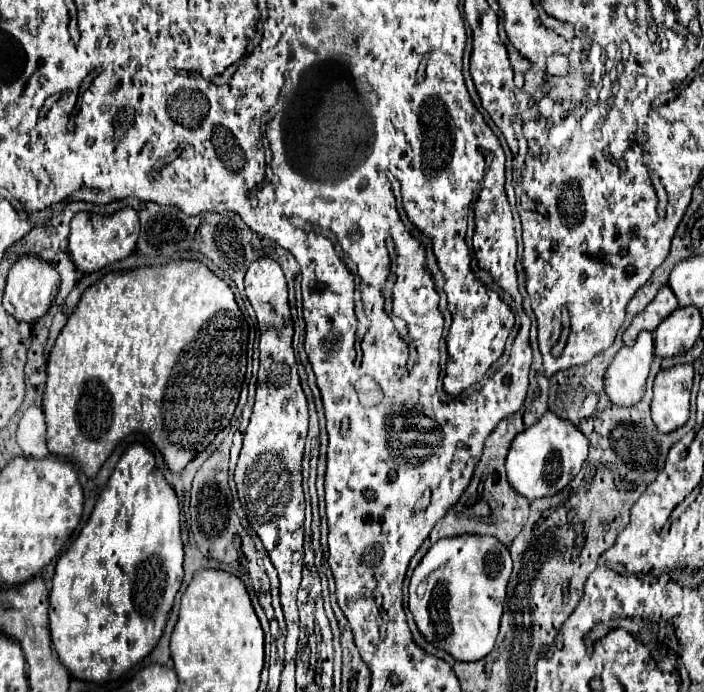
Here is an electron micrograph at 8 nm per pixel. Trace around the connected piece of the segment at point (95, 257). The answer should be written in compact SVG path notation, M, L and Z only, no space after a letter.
M122 208L110 216L78 212L70 224L68 252L72 256L72 262L82 274L92 274L104 268L106 264L128 258L136 248L138 234L140 234L140 224L138 224L138 214L134 208Z

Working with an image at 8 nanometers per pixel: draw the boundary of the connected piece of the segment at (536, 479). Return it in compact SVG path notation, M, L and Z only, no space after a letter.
M546 412L534 426L516 434L506 456L506 472L510 486L526 496L528 502L536 498L554 496L580 472L588 456L588 438L574 428L568 420L558 418L554 412Z

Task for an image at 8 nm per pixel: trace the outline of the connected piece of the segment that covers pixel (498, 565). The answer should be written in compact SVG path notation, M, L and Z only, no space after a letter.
M494 536L440 538L410 578L410 612L422 636L456 660L474 662L484 658L498 636L510 572L510 552Z

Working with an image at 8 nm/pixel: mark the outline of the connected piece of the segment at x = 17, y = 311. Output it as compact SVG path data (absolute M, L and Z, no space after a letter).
M22 256L18 262L10 268L6 288L4 288L4 310L14 316L18 322L34 324L48 308L52 306L54 298L58 294L58 272L52 264L36 258L36 256Z

